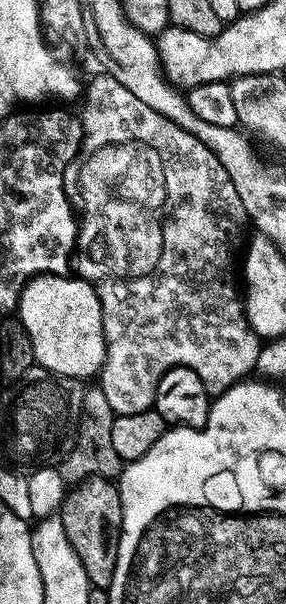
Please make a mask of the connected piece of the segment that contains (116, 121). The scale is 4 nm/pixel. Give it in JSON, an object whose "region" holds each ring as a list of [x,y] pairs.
{"region":[[[98,72],[84,87],[83,99],[85,107],[79,110],[81,119],[81,147],[71,164],[65,170],[65,194],[69,204],[79,215],[77,245],[75,247],[75,270],[80,277],[92,284],[99,296],[99,304],[103,312],[103,332],[105,333],[105,362],[101,366],[99,385],[107,396],[107,401],[115,414],[130,414],[150,409],[157,401],[159,380],[176,366],[189,366],[203,380],[203,384],[216,396],[225,393],[237,382],[248,379],[254,373],[257,357],[263,345],[262,339],[251,328],[245,315],[245,304],[242,291],[239,289],[239,270],[233,267],[233,241],[247,230],[247,219],[243,200],[239,200],[239,192],[235,192],[235,184],[231,184],[231,176],[227,176],[227,168],[191,132],[187,132],[171,120],[155,110],[147,108],[143,100],[127,92],[115,76],[106,72]]]}

